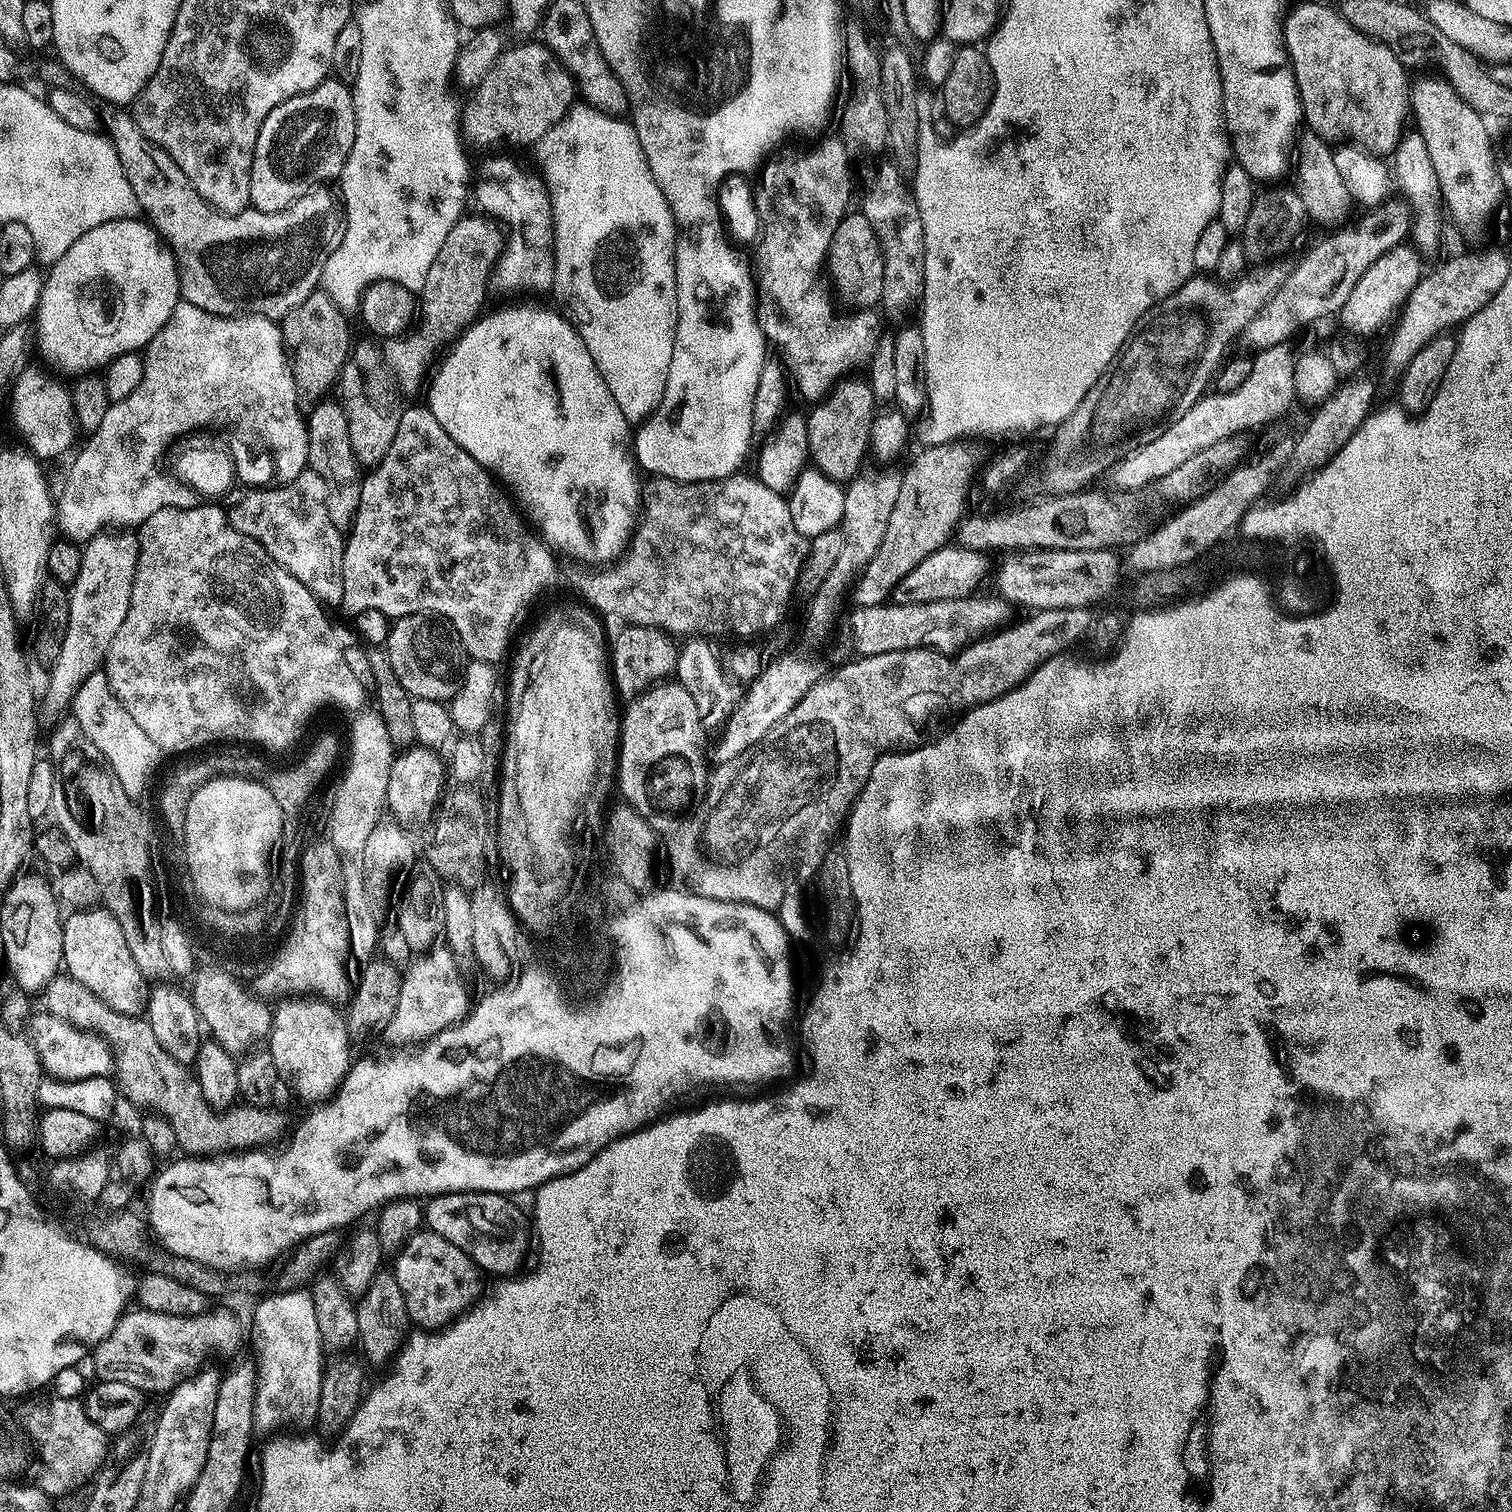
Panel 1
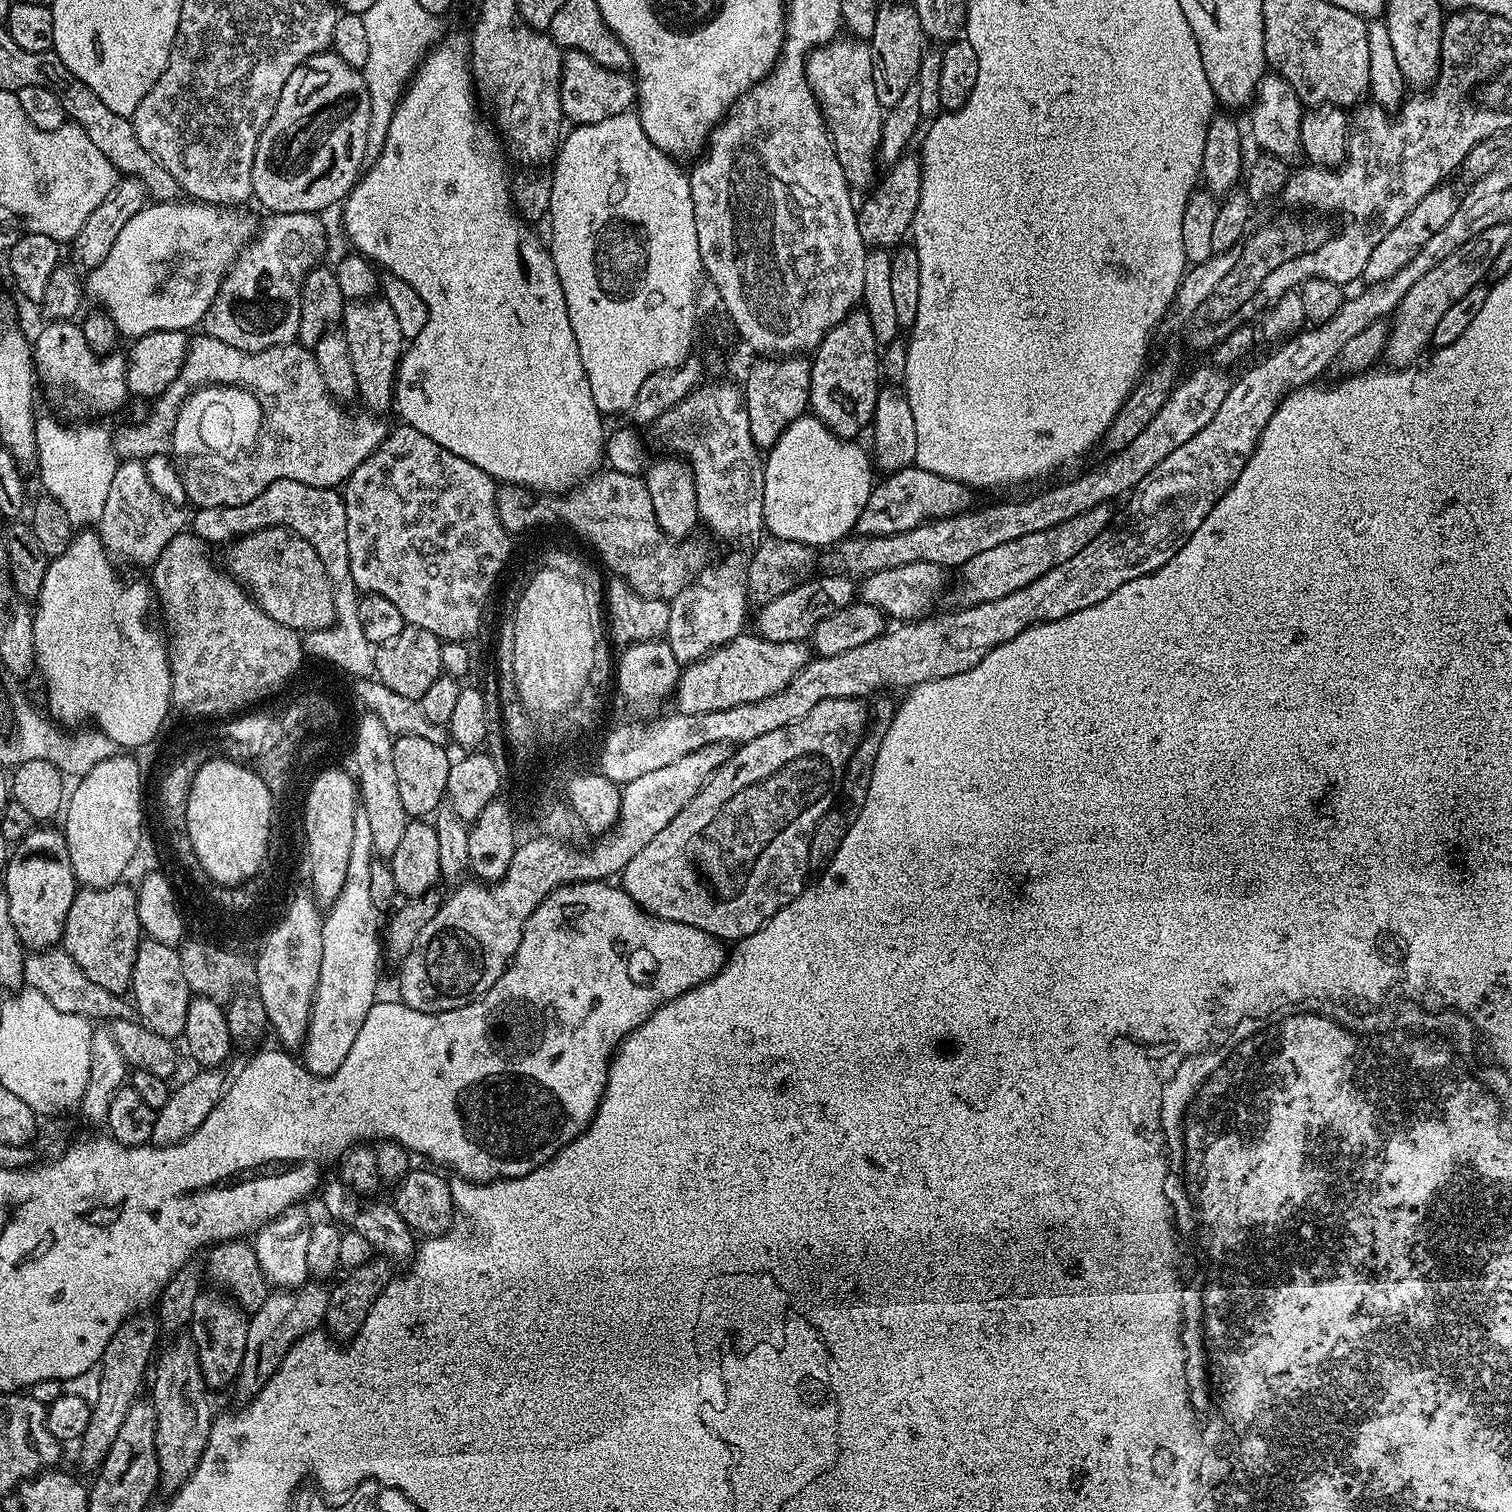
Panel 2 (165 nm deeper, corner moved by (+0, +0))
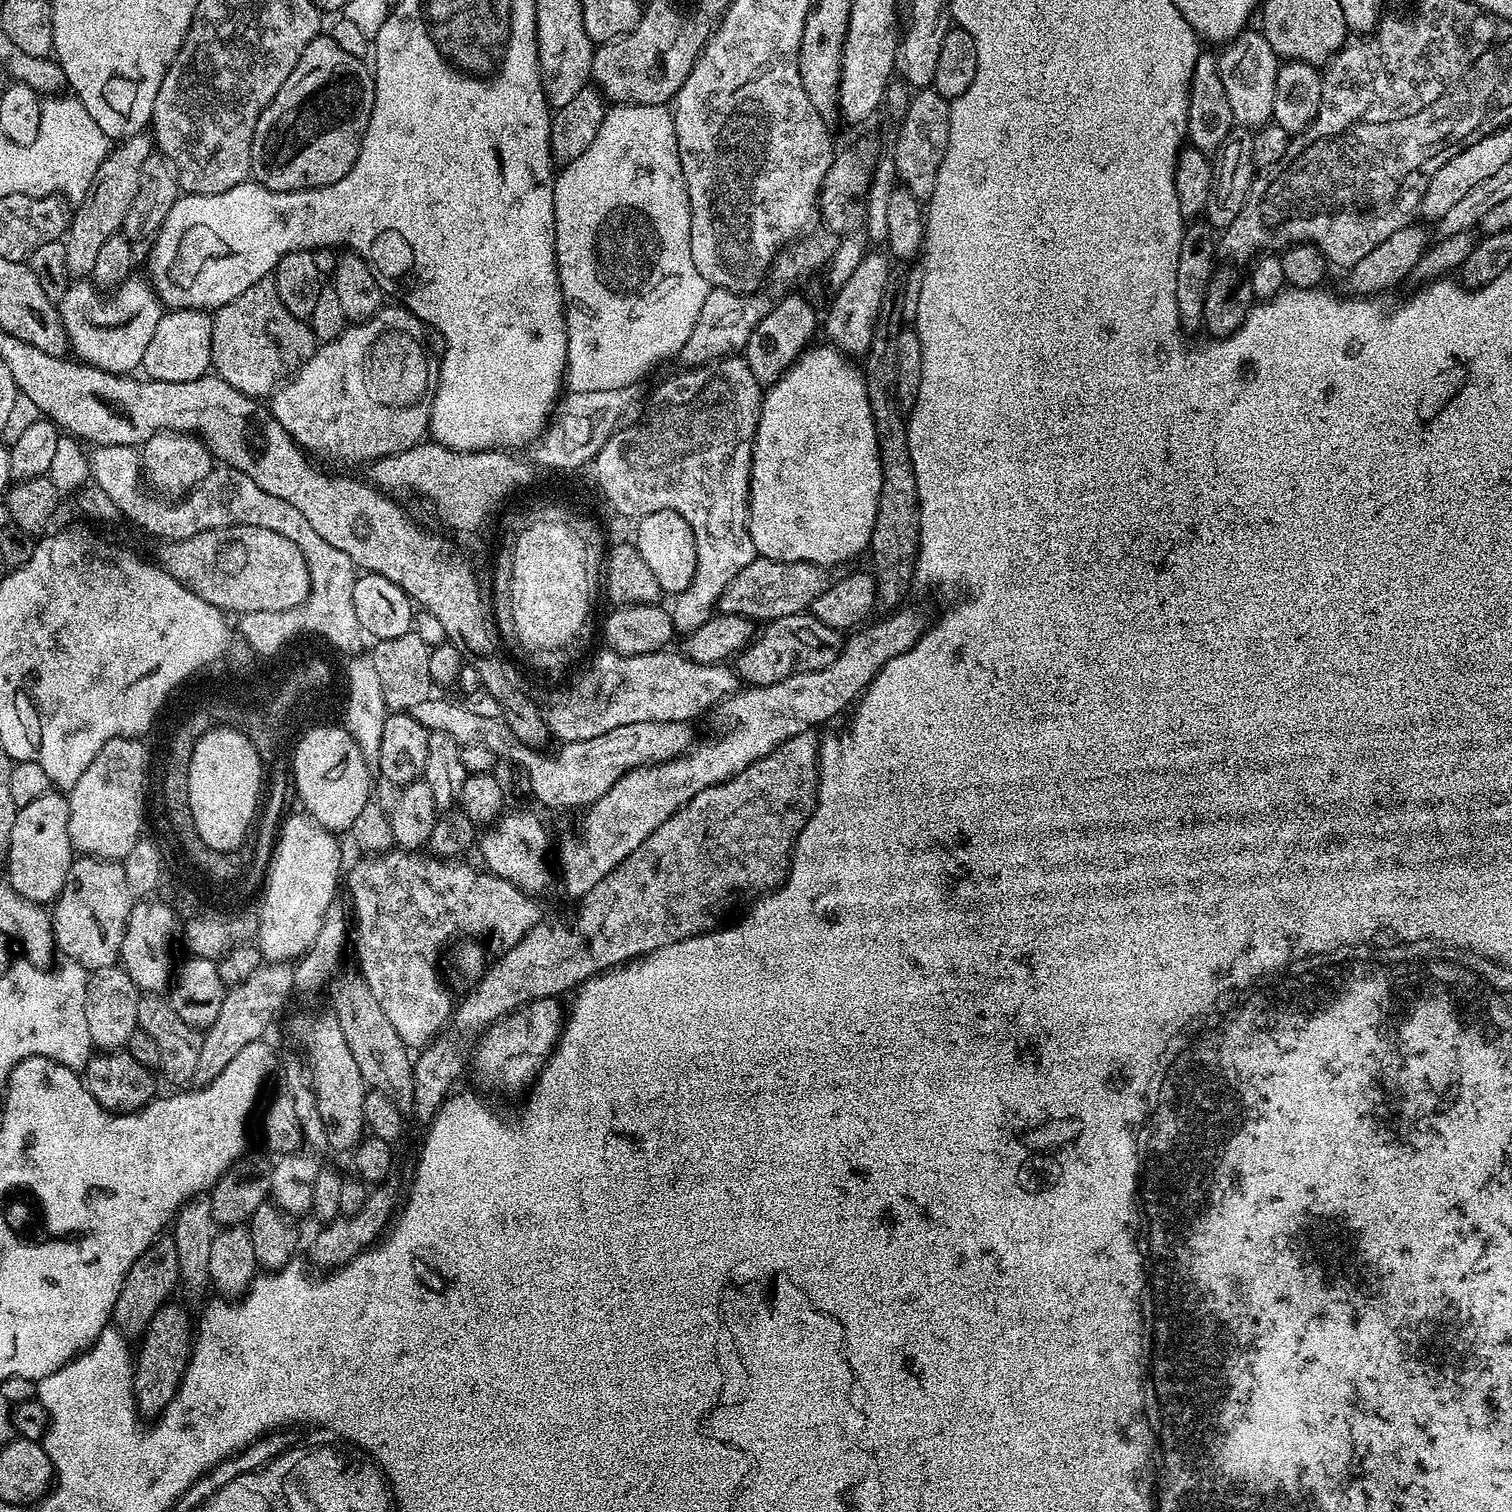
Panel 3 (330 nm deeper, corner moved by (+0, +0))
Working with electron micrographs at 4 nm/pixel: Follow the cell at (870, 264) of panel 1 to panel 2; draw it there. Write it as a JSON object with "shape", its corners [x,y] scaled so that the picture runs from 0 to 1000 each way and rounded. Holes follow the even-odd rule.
{"shape":[[[598,102],[589,108],[589,112],[585,119],[585,122],[571,136],[568,136],[566,144],[567,152],[572,162],[577,165],[590,165],[596,161],[595,159],[603,153],[603,145],[607,139],[607,131],[610,126],[610,112],[608,103]]]}

